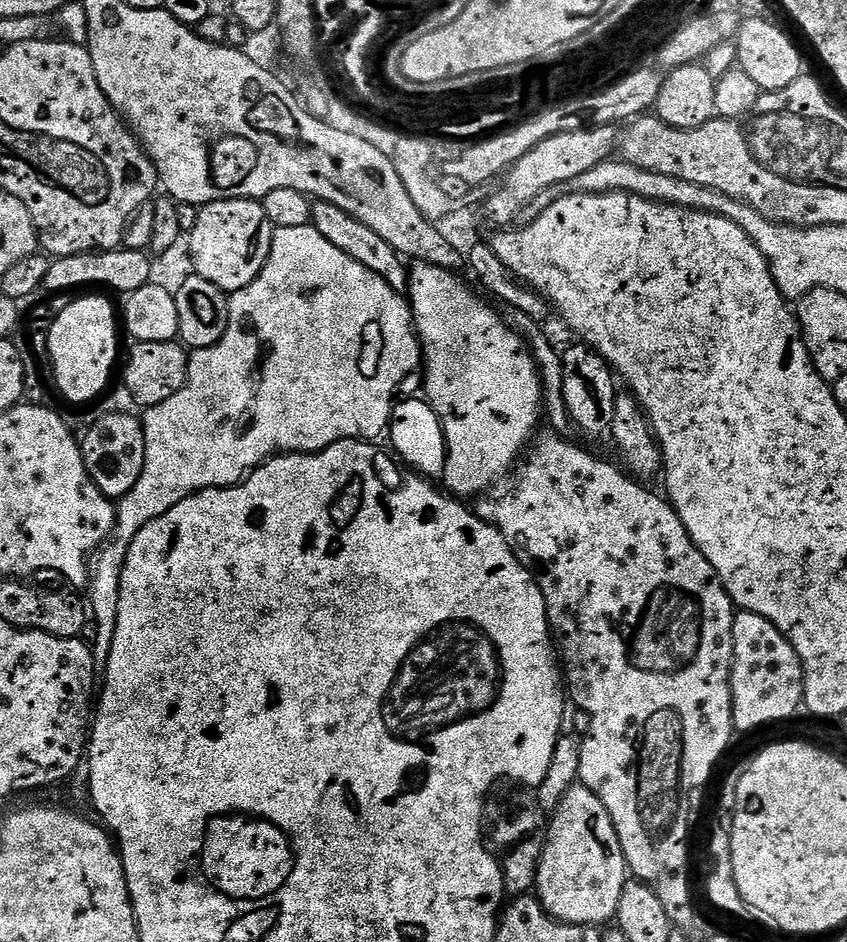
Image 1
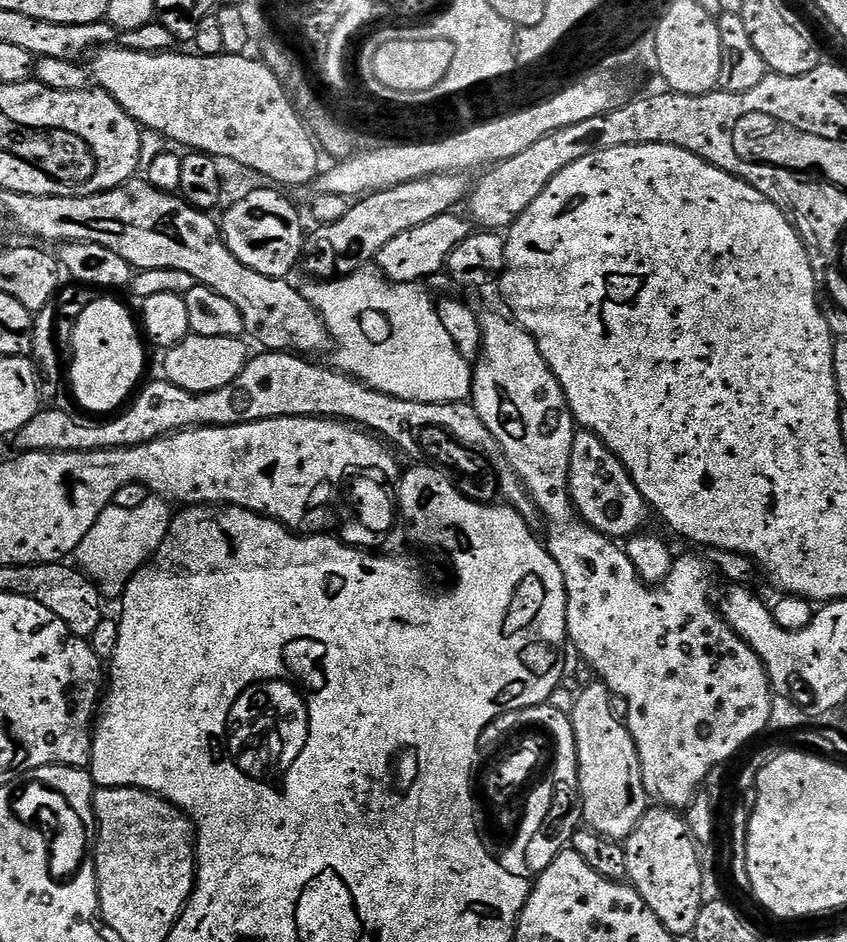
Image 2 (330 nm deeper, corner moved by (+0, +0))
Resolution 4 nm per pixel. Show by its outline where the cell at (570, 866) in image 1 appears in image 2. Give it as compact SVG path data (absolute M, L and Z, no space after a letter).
M588 684L579 689L570 715L576 739L576 761L580 767L583 823L599 836L623 842L648 811L650 801L644 789L634 738L628 732L627 723L610 714L611 698L612 693L604 684Z

